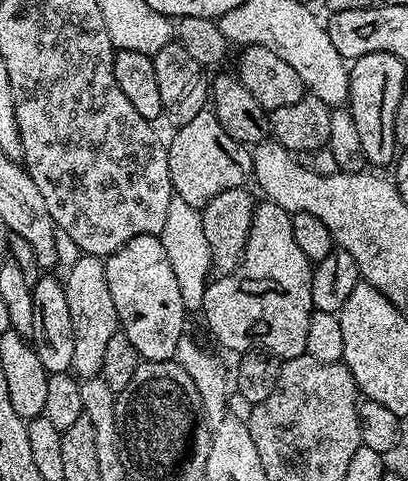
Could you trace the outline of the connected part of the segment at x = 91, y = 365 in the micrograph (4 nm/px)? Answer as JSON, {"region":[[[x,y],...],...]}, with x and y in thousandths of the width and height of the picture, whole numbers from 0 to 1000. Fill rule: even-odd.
{"region":[[[194,532],[184,551],[159,561],[157,590],[167,647],[176,655],[176,755],[174,769],[194,786],[238,784],[255,763],[255,728],[265,705],[292,690],[294,678],[284,655],[284,636],[265,607],[260,545],[248,534]]]}

